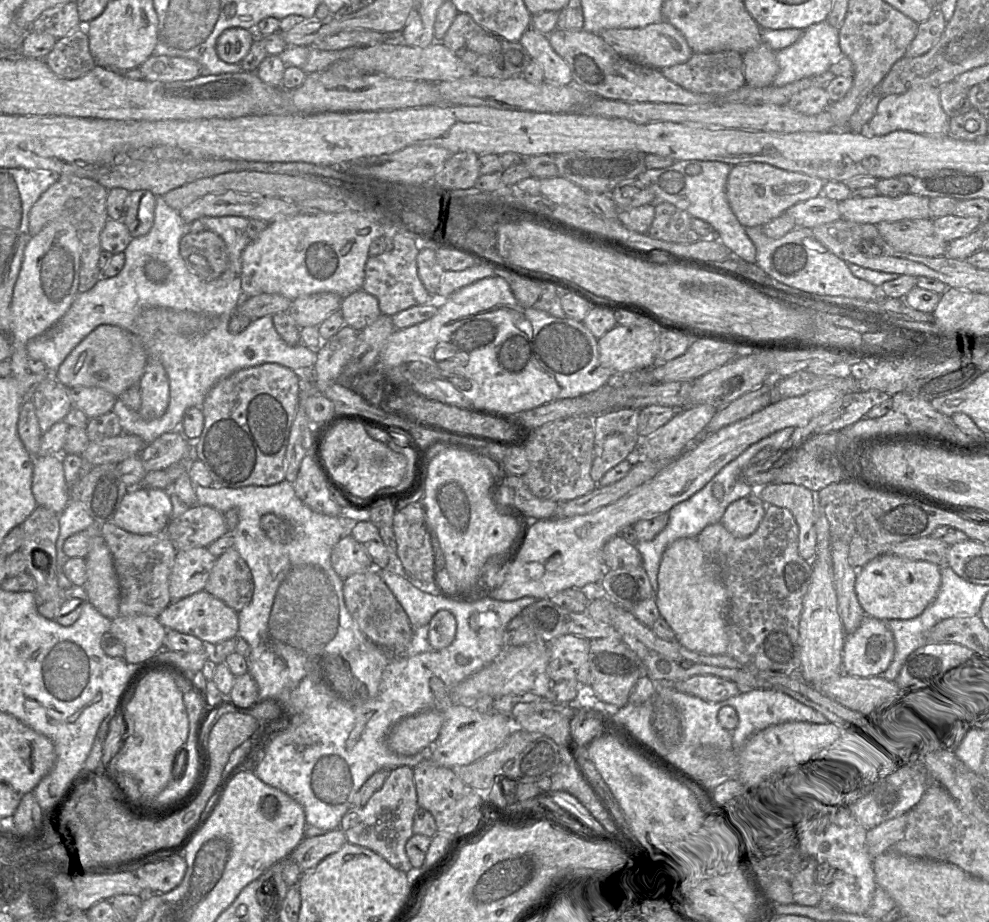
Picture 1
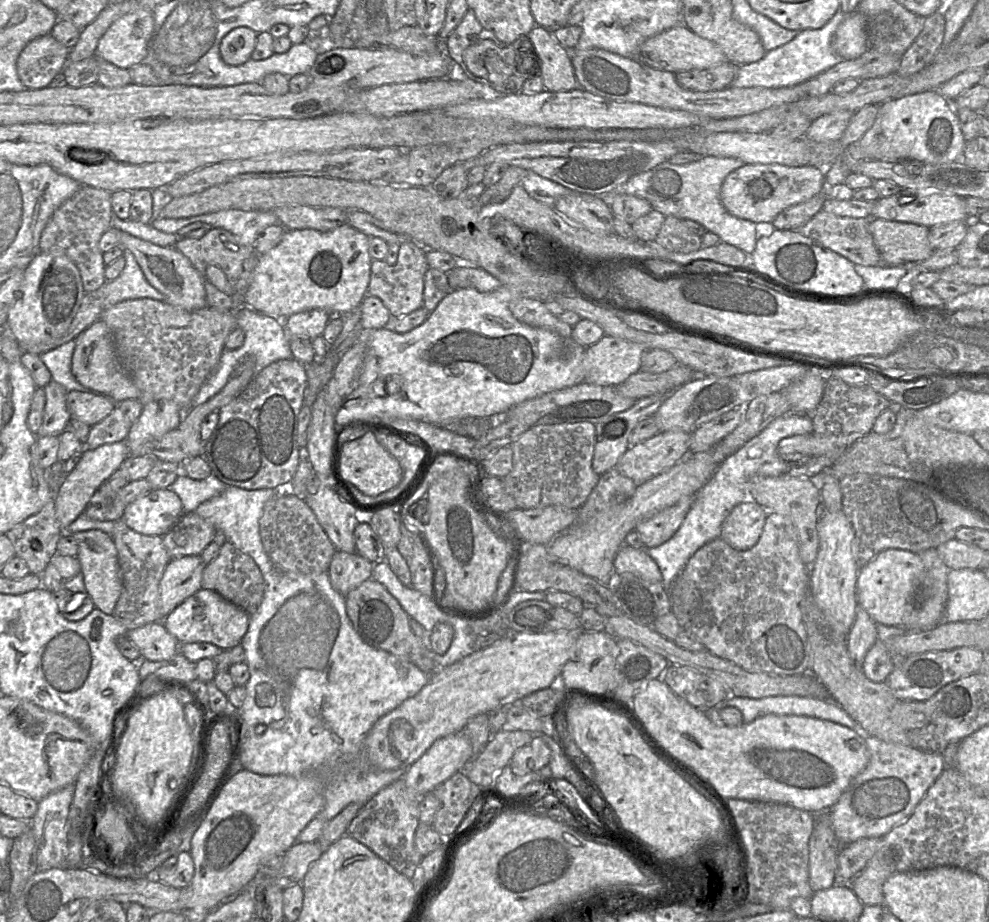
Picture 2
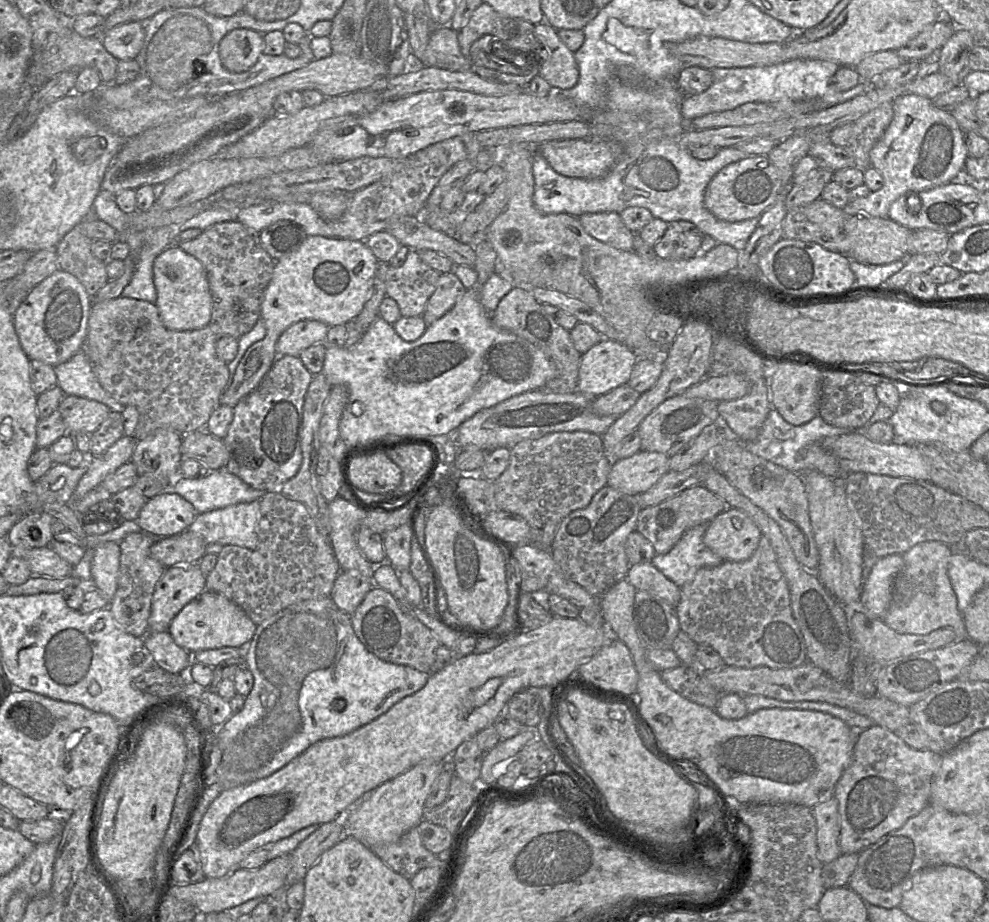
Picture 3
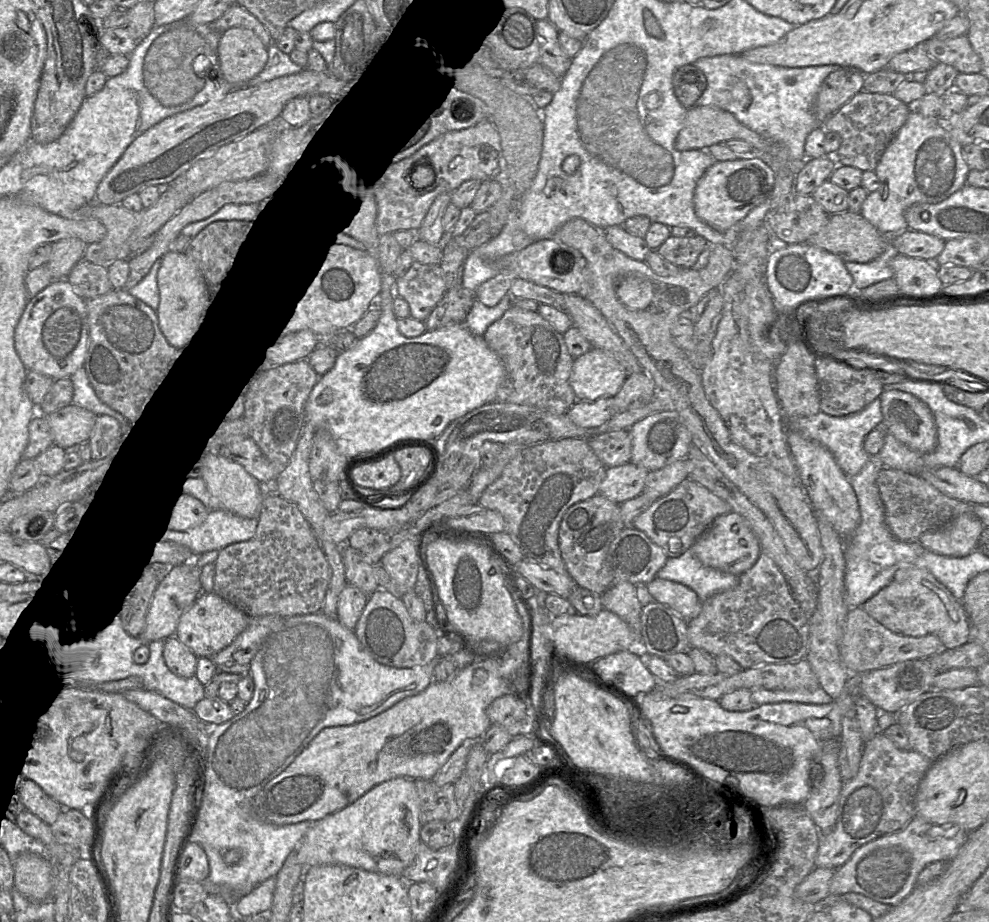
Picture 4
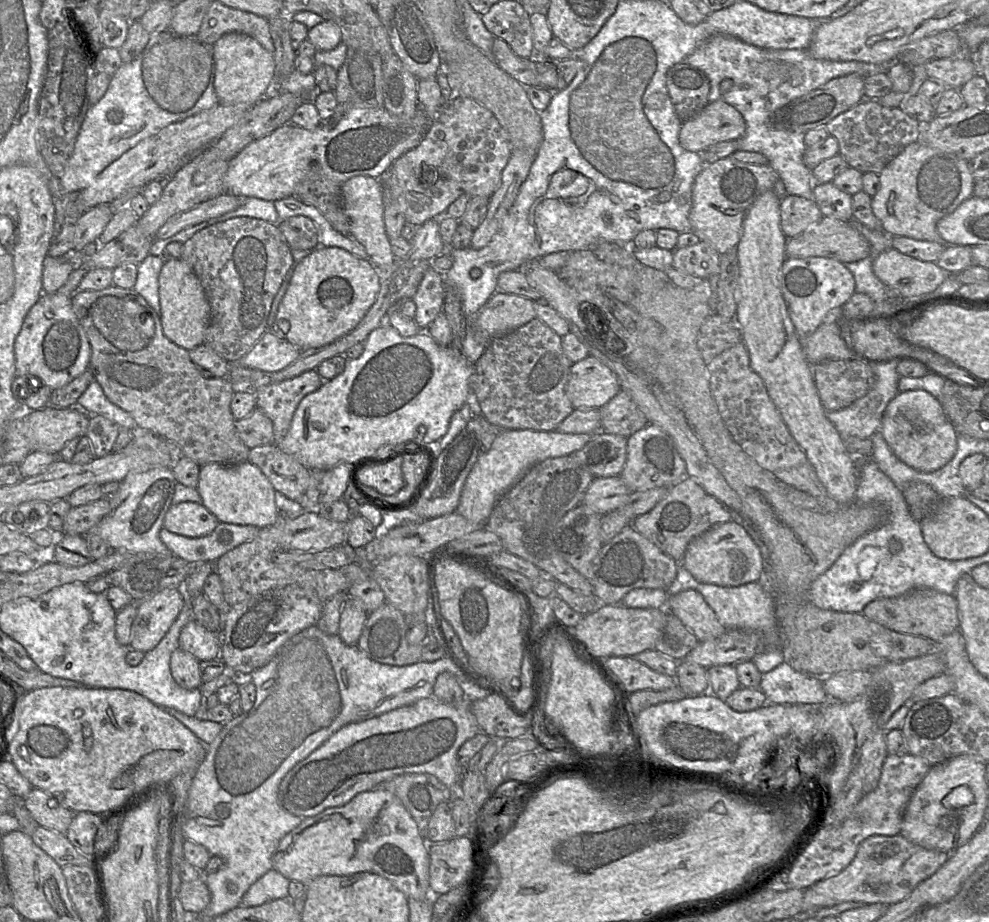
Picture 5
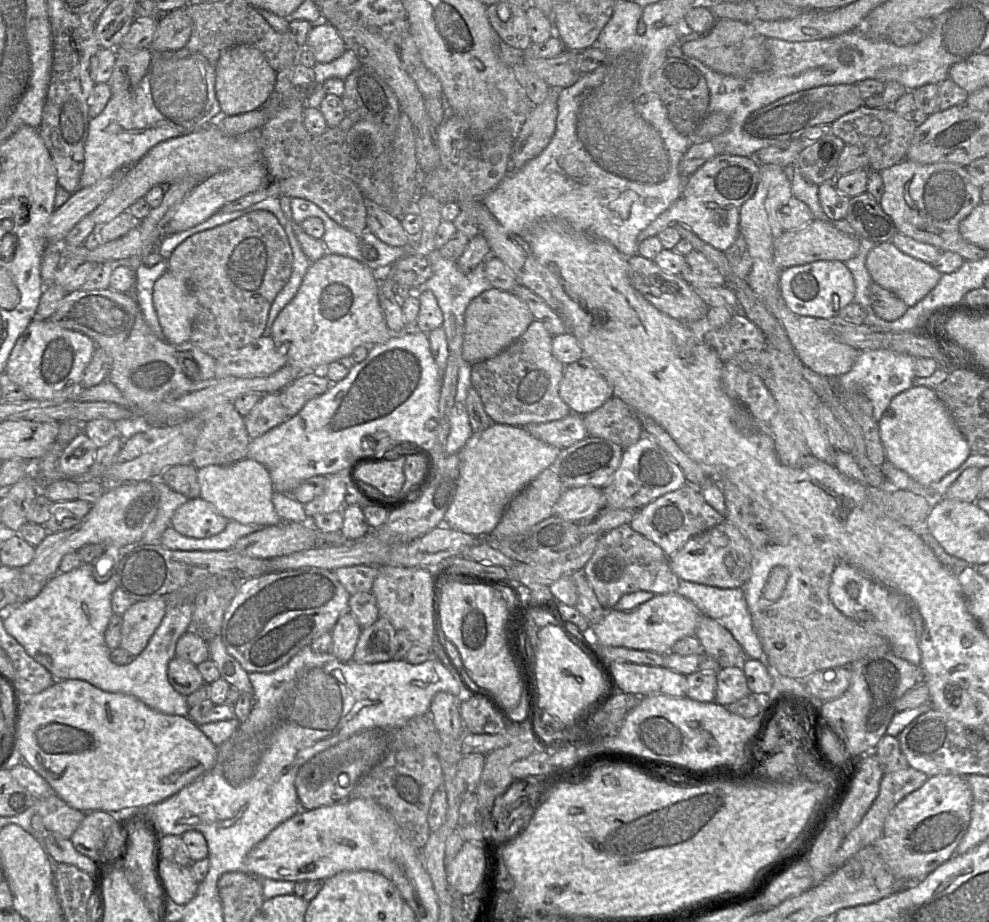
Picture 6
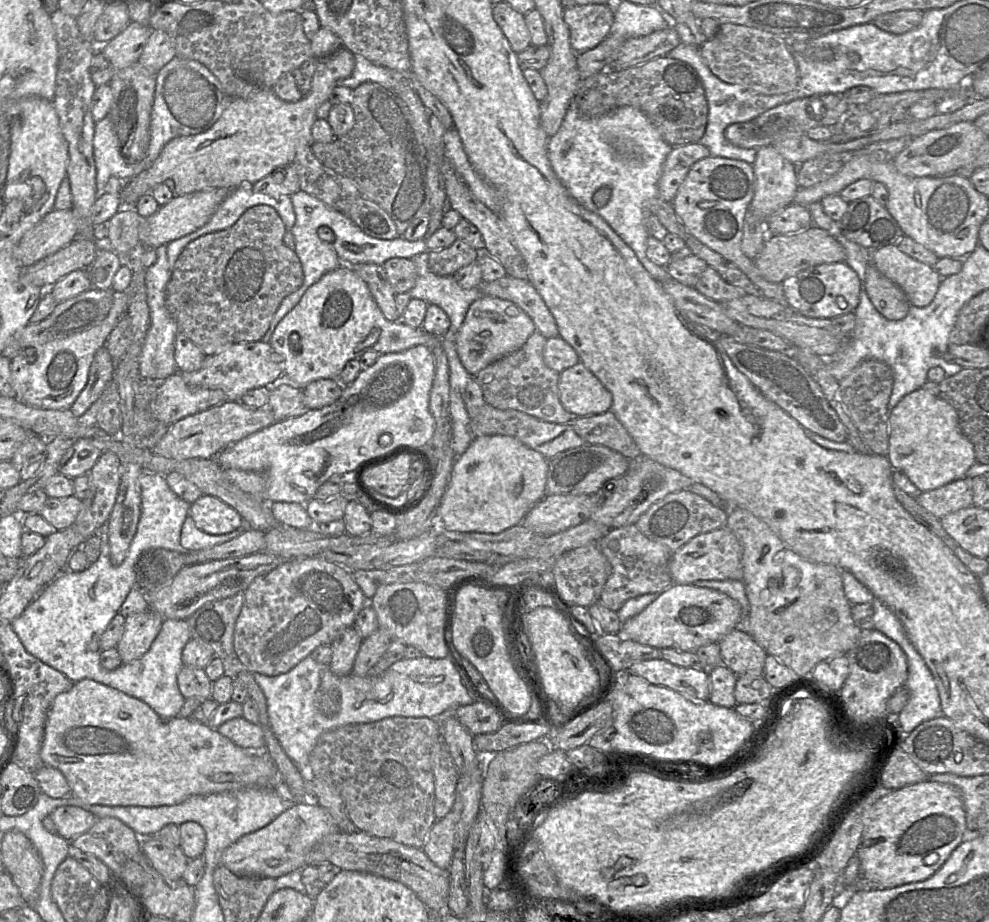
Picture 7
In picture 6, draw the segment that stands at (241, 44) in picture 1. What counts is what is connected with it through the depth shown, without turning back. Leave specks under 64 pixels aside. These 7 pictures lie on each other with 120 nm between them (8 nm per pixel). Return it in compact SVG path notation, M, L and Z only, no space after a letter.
M249 44L224 49L215 65L215 72L215 92L221 116L243 114L262 107L272 94L276 82L276 72L264 55Z

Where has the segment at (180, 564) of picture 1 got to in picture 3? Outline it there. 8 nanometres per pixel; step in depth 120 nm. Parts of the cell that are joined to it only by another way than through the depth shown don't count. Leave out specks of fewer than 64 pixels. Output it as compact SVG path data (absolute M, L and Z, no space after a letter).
M198 564L166 568L152 596L149 632L168 631L174 617L205 589L206 577Z

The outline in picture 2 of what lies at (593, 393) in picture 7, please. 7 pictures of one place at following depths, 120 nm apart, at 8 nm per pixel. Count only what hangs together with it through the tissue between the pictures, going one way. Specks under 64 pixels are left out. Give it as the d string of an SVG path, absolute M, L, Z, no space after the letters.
M604 335L595 344L586 347L584 366L584 382L599 386L618 386L632 374L640 371L643 346L613 336Z

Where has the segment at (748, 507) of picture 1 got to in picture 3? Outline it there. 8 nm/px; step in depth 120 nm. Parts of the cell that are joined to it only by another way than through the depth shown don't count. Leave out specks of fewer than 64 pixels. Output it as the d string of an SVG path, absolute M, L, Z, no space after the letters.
M728 507L709 522L703 542L723 561L743 562L756 551L761 536L746 512Z

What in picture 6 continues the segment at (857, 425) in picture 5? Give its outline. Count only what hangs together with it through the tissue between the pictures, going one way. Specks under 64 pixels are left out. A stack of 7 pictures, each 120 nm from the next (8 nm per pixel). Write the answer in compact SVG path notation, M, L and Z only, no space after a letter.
M885 349L859 352L852 368L835 379L836 385L847 394L865 396L872 404L873 418L879 422L892 399L913 386L913 381L916 378L914 366L917 359Z

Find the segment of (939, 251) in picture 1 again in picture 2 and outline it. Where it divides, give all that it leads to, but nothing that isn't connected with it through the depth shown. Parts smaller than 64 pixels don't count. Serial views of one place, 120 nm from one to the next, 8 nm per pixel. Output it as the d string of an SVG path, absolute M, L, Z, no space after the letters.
M870 218L868 225L875 246L887 265L920 262L934 252L928 240L929 228L926 226L880 218Z

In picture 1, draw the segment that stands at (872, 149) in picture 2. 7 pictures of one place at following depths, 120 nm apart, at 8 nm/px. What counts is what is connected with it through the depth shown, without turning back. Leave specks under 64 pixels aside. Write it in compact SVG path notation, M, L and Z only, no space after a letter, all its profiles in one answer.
M923 86L903 94L881 97L875 115L860 133L873 137L884 136L894 131L910 131L927 136L949 135L949 117L940 104L938 89Z

